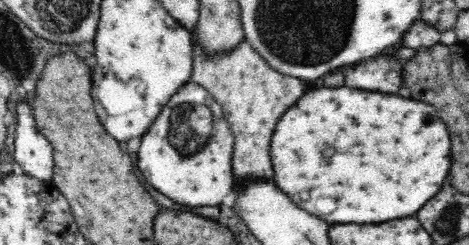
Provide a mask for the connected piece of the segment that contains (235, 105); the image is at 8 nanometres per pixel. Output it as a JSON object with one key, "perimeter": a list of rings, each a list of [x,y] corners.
{"perimeter":[[[196,28],[192,31],[195,58],[191,82],[203,85],[221,104],[234,134],[232,176],[234,184],[253,180],[274,182],[275,173],[269,158],[269,144],[279,118],[293,108],[305,94],[303,82],[292,76],[279,74],[243,40],[235,50],[217,56],[204,56],[196,42]]]}

